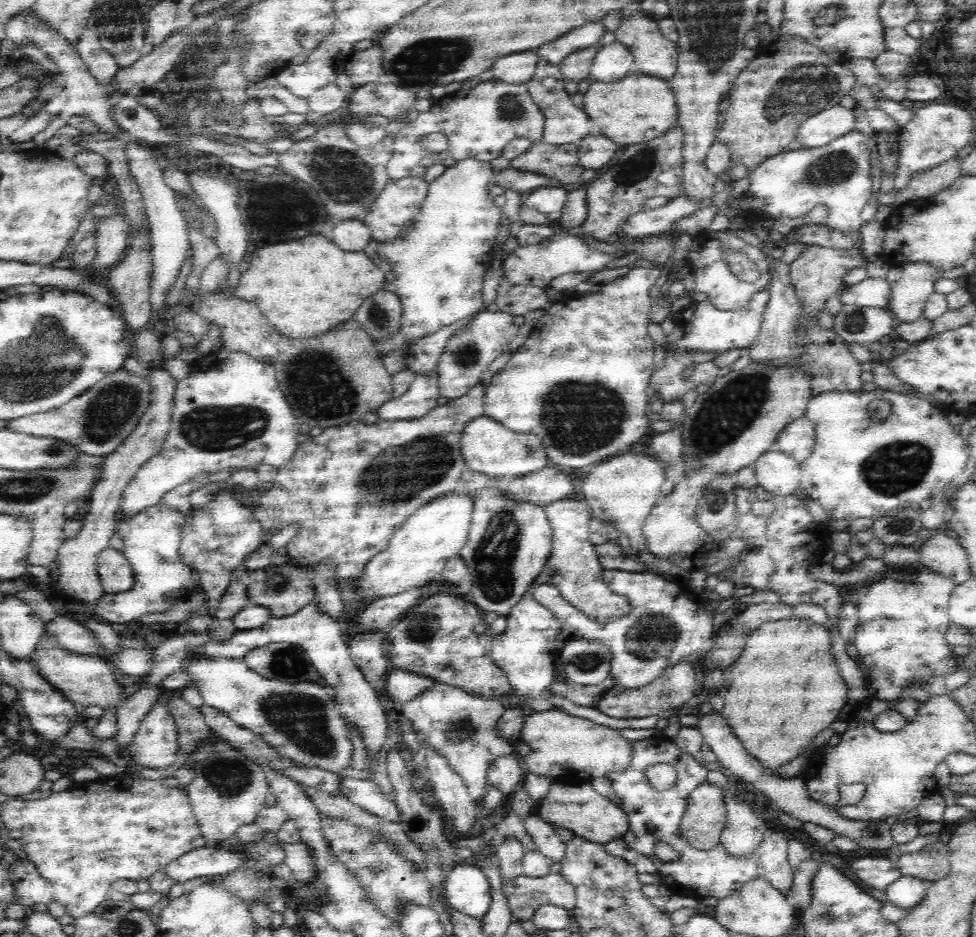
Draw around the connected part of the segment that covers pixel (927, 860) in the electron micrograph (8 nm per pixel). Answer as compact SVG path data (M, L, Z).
M936 841L915 853L894 857L900 876L914 877L933 883L949 873L949 854L946 843Z

